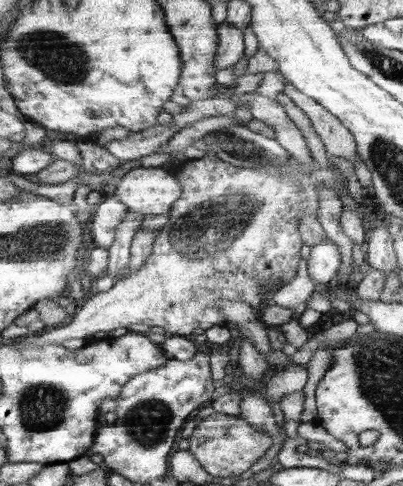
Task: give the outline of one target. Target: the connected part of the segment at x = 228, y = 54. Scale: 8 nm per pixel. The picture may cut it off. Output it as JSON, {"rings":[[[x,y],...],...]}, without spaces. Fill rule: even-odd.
{"rings":[[[225,20],[219,27],[219,53],[216,54],[216,70],[236,66],[244,57],[244,36],[238,28]]]}

